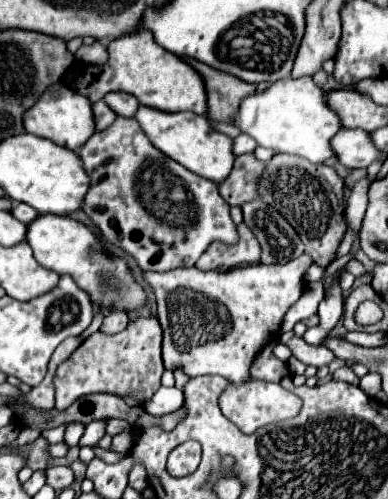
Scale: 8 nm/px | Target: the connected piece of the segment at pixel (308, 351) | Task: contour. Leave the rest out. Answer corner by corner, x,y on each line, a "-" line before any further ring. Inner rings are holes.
283,332
281,334
281,344
285,344
293,356
297,360
301,360
303,364
313,364
313,366
323,366
323,364
331,364
335,360
335,354
325,348
325,346
309,346
305,340
297,338
293,332

